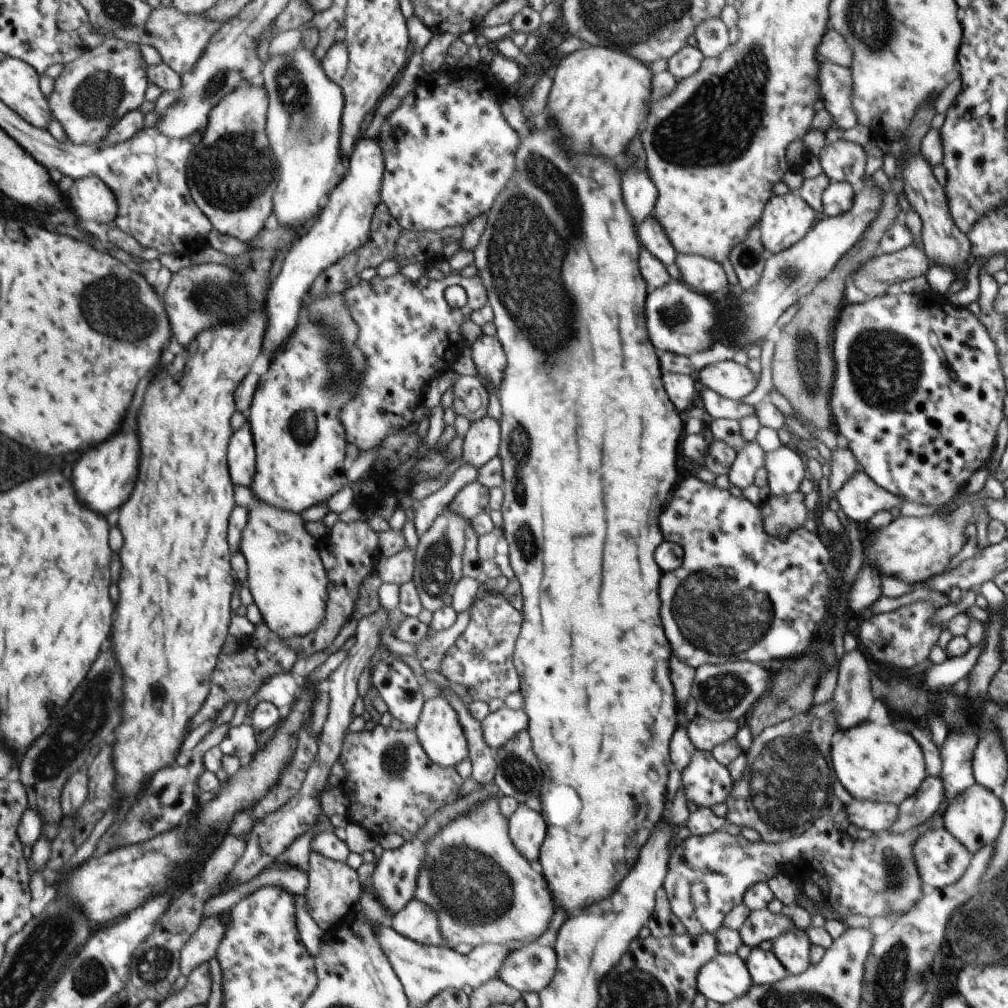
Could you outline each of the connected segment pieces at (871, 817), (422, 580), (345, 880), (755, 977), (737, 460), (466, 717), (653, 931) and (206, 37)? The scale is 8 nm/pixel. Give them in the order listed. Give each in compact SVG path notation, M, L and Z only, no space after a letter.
M852 798L843 808L851 825L870 833L887 831L898 816L898 808L891 803Z
M445 510L439 514L437 518L431 523L431 526L426 530L424 535L419 537L415 548L415 566L413 569L411 582L417 589L417 594L420 598L422 608L434 613L436 610L443 607L449 607L452 601L452 594L455 583L461 578L461 557L464 550L464 528L469 521L462 519L460 516Z
M314 851L309 865L310 885L305 896L309 914L323 932L328 932L356 910L363 884L359 882L357 873L349 864L325 858Z
M755 947L745 960L753 985L768 985L787 976L785 966L771 950Z
M746 442L742 450L738 450L734 456L726 474L728 481L740 490L752 484L754 472L763 467L764 454L756 442Z
M446 688L445 697L455 708L459 716L459 722L465 732L465 736L469 741L471 761L471 773L473 780L479 785L489 785L494 783L494 772L498 767L495 760L494 750L483 740L480 721L475 720L467 710L467 706L463 705L457 696Z
M657 888L657 892L655 892L655 906L646 927L650 930L650 935L654 937L686 933L682 922L670 909L664 888Z
M157 7L152 10L147 24L143 24L143 28L131 26L129 28L117 28L115 36L117 40L130 42L135 44L148 44L153 46L161 59L165 61L175 72L184 75L191 72L193 67L202 58L202 54L206 51L206 46L210 43L213 35L225 23L220 21L211 21L204 16L198 14L187 14L179 12L175 7L163 8Z

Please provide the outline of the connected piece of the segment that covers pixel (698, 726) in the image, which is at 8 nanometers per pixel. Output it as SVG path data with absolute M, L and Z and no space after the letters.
M695 714L686 724L686 733L694 748L700 751L707 751L732 739L737 732L735 721L712 721Z

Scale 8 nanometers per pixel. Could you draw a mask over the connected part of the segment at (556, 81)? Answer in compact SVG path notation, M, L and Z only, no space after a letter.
M583 45L568 53L551 73L552 86L543 116L567 132L567 152L599 152L615 158L626 152L639 124L649 115L651 72L639 59L619 49Z

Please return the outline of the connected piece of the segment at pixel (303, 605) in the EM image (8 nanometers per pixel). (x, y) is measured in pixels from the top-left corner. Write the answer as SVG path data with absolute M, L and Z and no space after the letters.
M257 498L249 504L249 509L248 525L243 531L243 552L249 562L246 586L251 590L253 602L269 628L284 639L312 633L325 620L330 600L329 574L318 547L319 540L307 532L302 513L291 512Z

